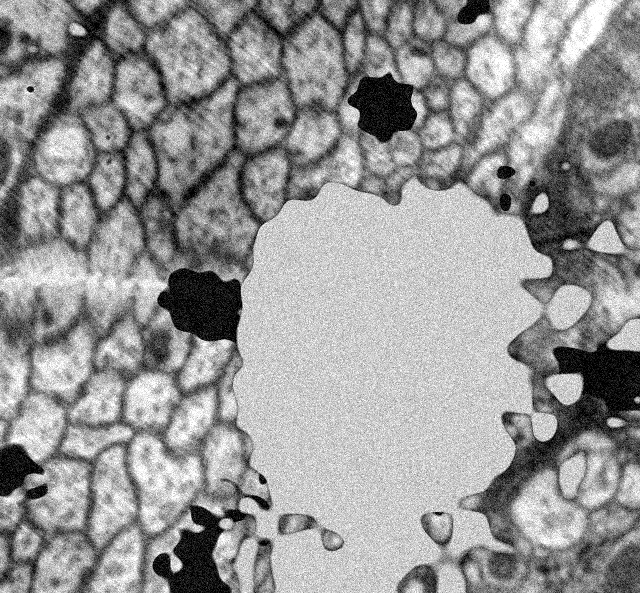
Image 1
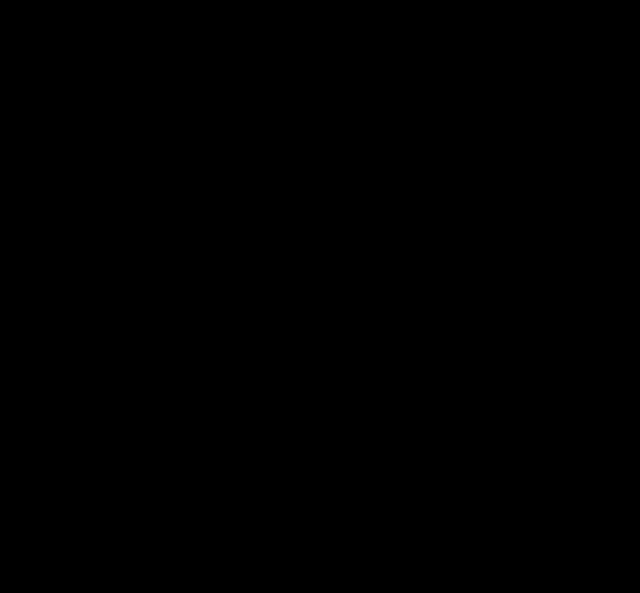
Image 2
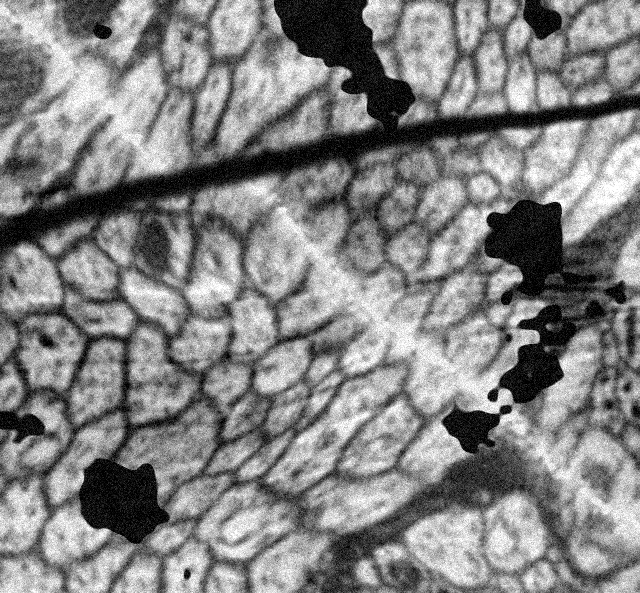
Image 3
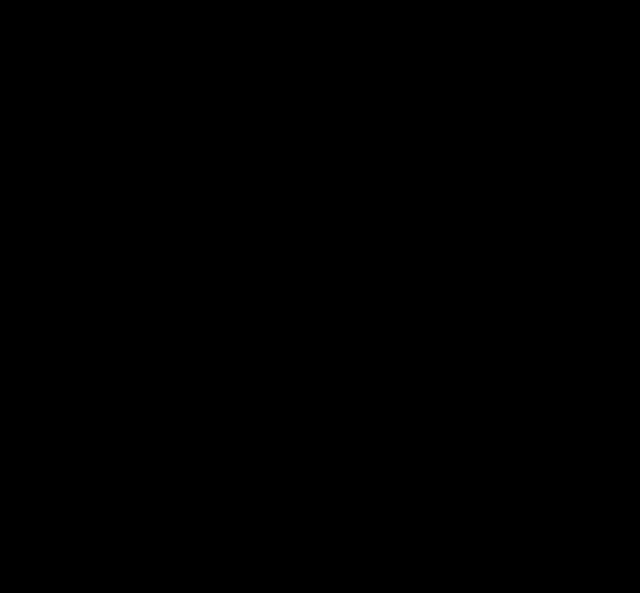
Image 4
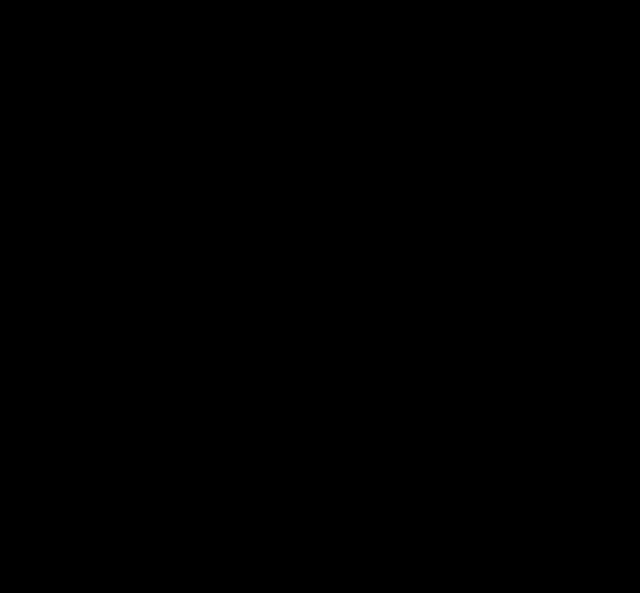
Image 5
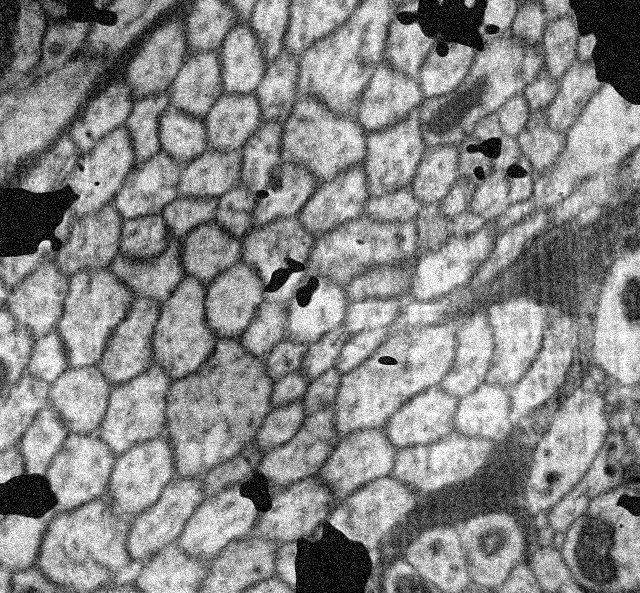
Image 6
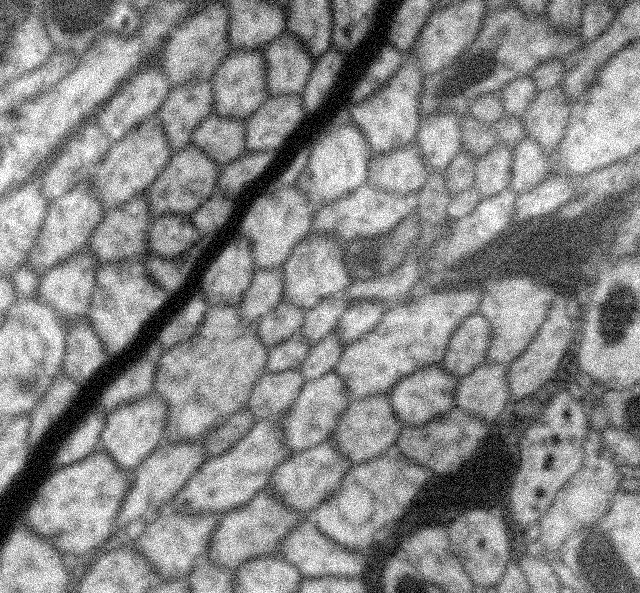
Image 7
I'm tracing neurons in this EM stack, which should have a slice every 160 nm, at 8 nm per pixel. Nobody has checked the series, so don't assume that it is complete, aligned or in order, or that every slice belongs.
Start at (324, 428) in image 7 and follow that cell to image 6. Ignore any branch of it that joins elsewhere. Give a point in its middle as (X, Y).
(305, 455)

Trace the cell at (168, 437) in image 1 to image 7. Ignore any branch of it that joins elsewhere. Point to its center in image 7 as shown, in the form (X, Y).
(226, 272)

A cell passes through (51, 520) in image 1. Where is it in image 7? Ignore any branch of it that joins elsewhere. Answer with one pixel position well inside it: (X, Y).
(128, 300)

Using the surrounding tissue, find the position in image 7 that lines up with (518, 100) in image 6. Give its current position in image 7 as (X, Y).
(509, 94)

